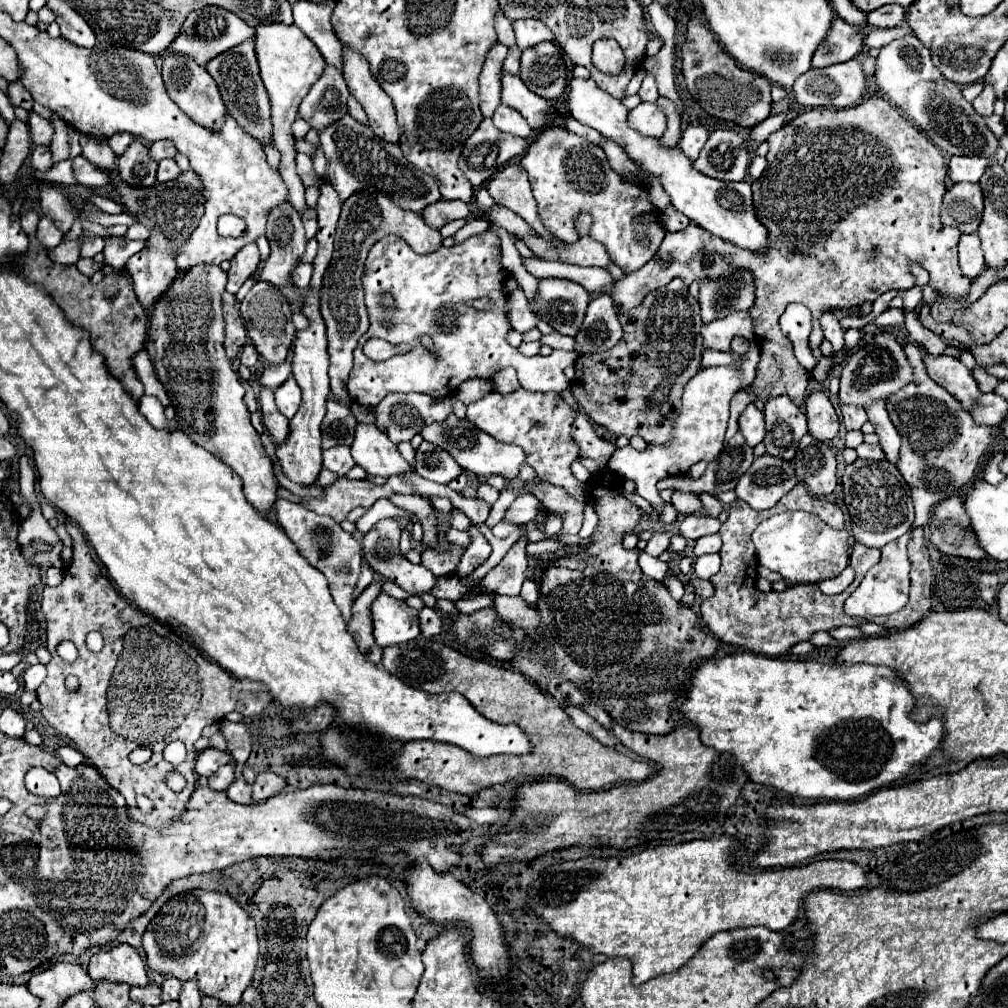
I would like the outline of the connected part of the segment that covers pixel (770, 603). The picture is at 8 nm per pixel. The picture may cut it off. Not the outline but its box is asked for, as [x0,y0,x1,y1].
[700,483,881,657]

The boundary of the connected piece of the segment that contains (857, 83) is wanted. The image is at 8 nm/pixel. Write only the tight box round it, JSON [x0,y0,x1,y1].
[793,59,865,109]

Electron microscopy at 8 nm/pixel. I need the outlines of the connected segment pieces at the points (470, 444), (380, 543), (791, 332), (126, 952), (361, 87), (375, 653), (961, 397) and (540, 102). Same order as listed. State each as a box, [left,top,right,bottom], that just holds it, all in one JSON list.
[[421,413,525,479],[363,519,437,595],[780,303,817,371],[87,945,149,987],[343,47,401,143],[347,581,381,665],[925,355,981,411],[501,73,551,131]]

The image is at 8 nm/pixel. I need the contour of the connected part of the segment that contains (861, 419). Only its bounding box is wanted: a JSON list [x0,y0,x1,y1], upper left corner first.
[841,403,867,429]

